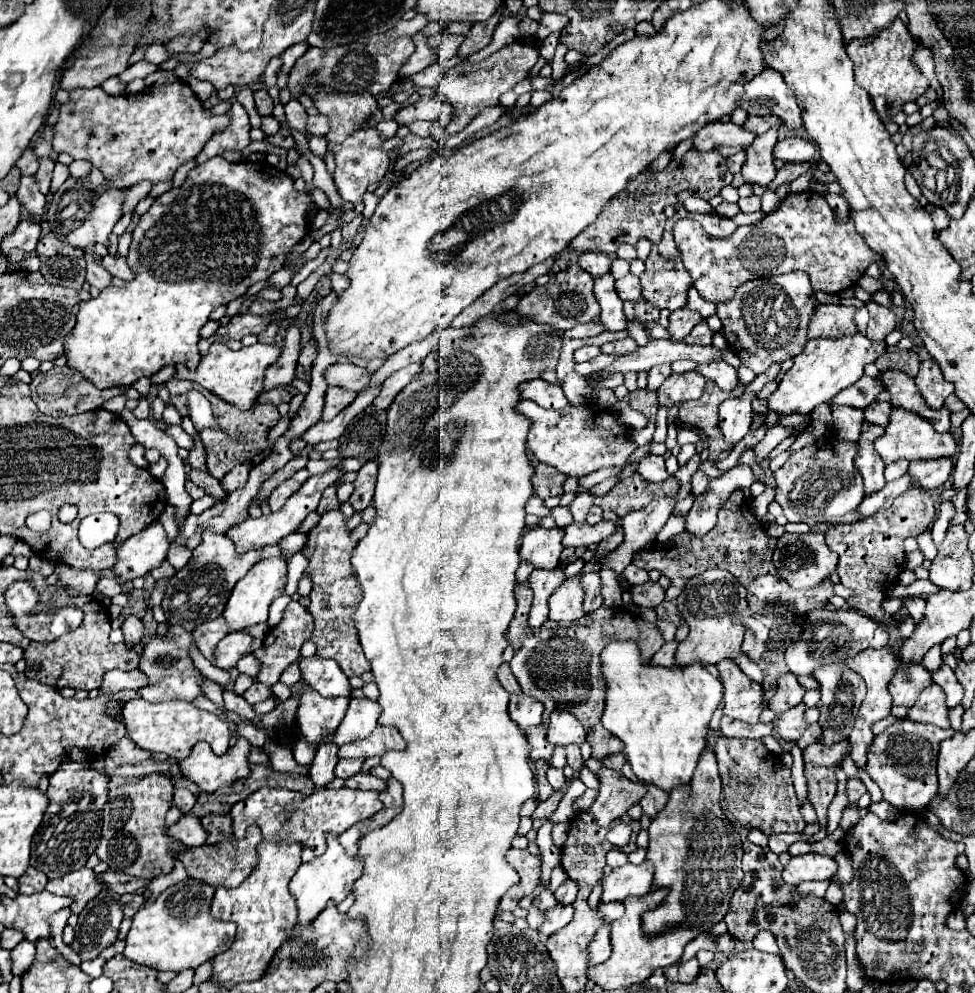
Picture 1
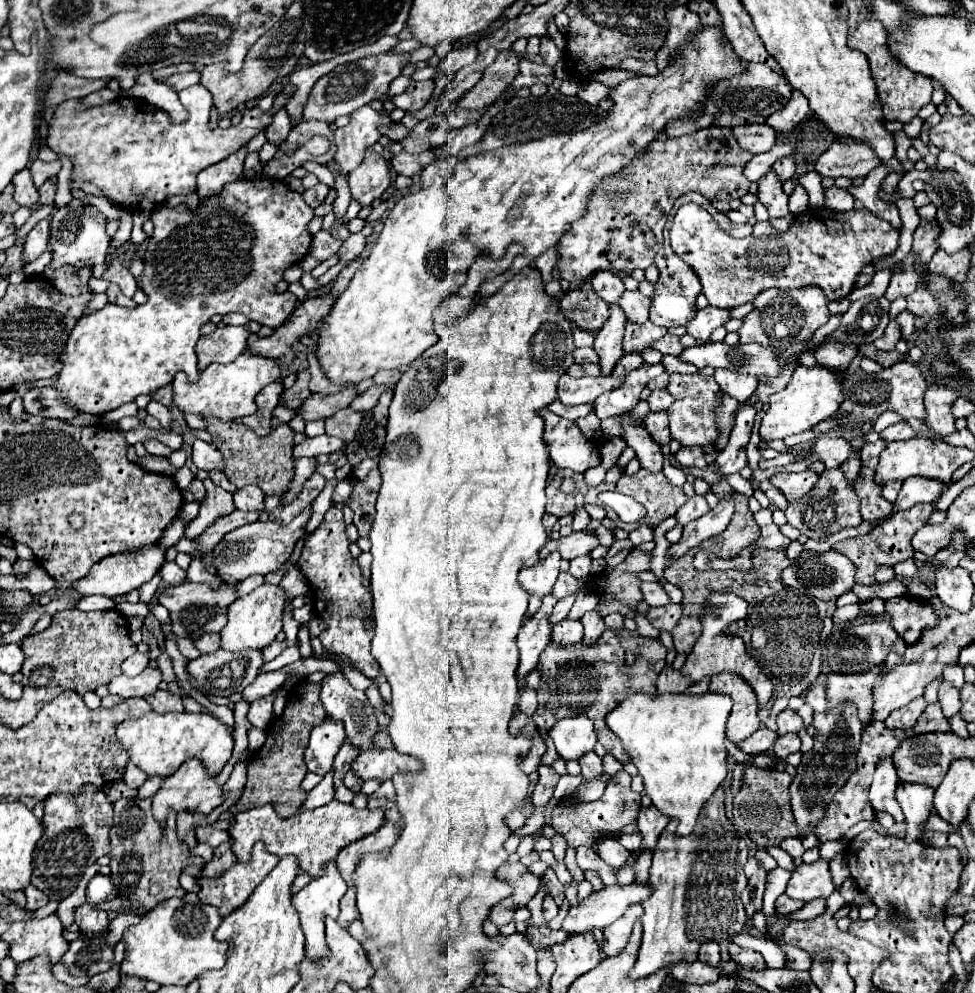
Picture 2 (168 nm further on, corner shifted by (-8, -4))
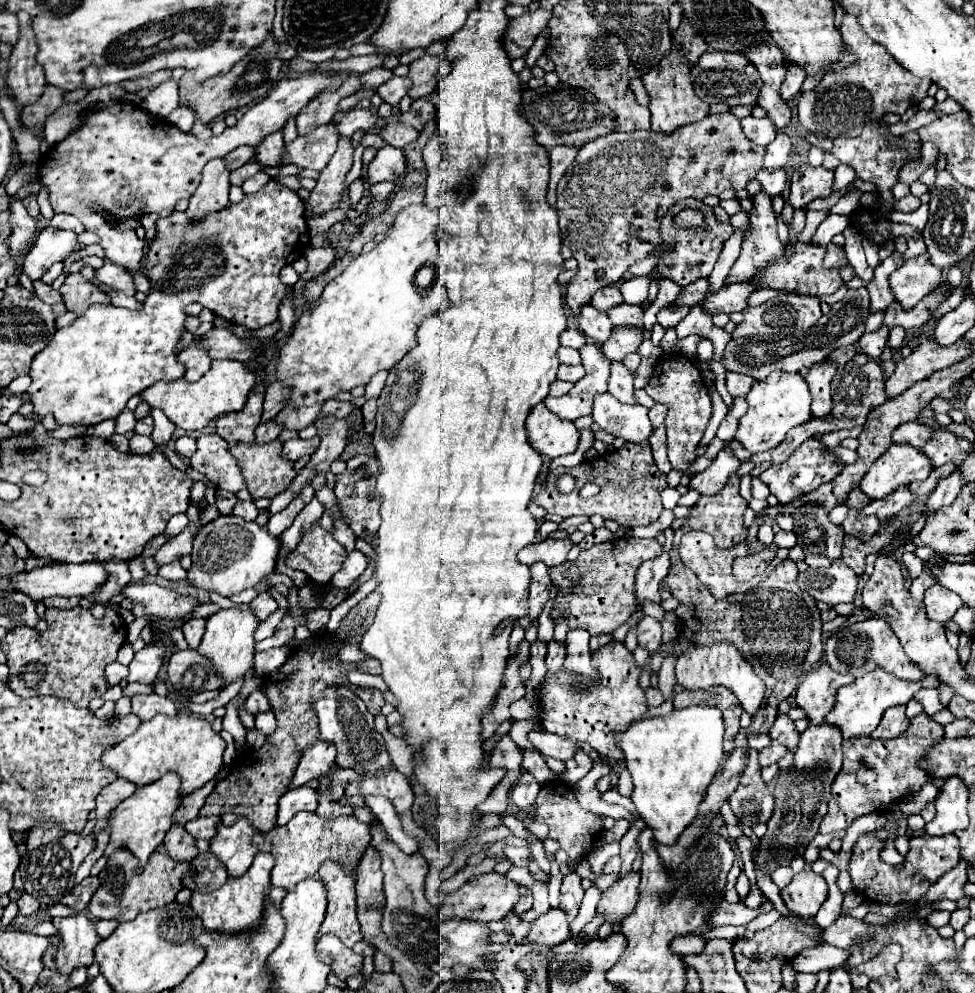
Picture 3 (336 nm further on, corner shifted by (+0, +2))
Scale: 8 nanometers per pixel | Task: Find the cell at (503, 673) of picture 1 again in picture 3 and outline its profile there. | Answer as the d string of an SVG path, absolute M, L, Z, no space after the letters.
M521 698L517 702L510 705L510 714L517 720L529 719L538 709L533 703L529 702L527 698Z

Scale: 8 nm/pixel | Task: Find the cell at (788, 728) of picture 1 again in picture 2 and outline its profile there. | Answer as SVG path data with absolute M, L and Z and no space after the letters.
M785 734L785 736L777 738L777 742L773 746L773 754L775 754L775 758L785 760L789 754L797 752L799 746L801 746L801 740L797 734Z

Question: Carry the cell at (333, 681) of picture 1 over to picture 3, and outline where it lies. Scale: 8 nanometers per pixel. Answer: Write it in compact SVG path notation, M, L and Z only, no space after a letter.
M341 684L327 686L323 696L313 702L313 712L319 718L321 740L333 742L337 748L337 764L341 764L341 768L351 768L361 774L365 770L377 770L391 764L389 754L385 750L385 742L375 730L373 716L369 714L365 702L357 698L353 688L345 688Z

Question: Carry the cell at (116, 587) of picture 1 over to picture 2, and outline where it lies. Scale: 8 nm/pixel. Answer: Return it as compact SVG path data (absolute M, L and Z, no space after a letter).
M87 596L87 598L81 598L75 608L81 610L81 612L113 610L113 608L115 608L115 600L113 600L113 598L103 598L103 596Z

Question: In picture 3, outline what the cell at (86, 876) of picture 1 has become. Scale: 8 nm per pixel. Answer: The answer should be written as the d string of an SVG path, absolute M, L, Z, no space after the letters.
M75 914L55 918L55 926L61 936L61 944L55 954L57 970L61 974L69 974L77 966L89 966L93 962L93 948L101 942L95 922L85 914Z

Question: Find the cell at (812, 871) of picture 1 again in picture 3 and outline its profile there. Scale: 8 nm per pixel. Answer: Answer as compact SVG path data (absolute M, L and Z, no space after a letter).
M803 870L793 876L789 886L781 890L785 906L797 916L815 916L827 898L827 882L813 870Z

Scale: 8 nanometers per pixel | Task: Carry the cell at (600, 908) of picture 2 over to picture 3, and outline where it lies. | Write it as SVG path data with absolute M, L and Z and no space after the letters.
M551 908L547 914L533 920L533 930L527 936L527 942L533 942L535 950L539 952L539 946L565 942L569 934L571 934L571 926L567 920L567 912L561 908Z

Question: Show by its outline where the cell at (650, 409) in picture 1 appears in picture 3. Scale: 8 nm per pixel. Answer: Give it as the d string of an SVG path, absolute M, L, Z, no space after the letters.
M659 426L653 436L649 438L649 444L653 448L653 458L655 458L655 464L661 472L669 472L671 470L671 464L667 460L667 438L665 438L665 426Z

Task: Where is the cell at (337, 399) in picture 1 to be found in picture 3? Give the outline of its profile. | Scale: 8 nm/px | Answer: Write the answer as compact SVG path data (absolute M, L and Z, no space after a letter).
M323 416L315 422L317 428L317 436L321 438L321 444L317 448L317 452L311 456L309 464L297 472L297 476L293 478L291 486L287 492L281 492L279 496L275 496L271 500L269 506L269 514L275 514L279 510L283 510L289 500L293 500L293 496L305 486L309 484L309 480L317 474L317 472L327 472L331 462L337 460L347 444L347 420L345 418L335 418L335 416Z

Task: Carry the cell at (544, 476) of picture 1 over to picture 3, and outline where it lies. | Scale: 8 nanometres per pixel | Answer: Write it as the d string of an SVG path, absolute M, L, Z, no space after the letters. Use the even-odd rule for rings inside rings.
M625 444L621 450L607 452L605 456L599 456L595 460L585 460L575 468L559 466L551 470L545 478L545 484L539 490L535 490L537 492L535 502L543 506L549 514L557 514L561 518L569 518L577 514L585 514L585 516L601 514L605 520L615 520L617 524L625 528L633 528L633 526L647 526L659 518L659 514L663 512L661 492L665 488L667 488L667 476L657 470L657 464L653 464L651 446L649 444ZM563 472L573 474L577 480L575 492L567 496L557 494L555 490L555 478ZM585 482L589 483L585 484ZM593 482L597 482L601 488ZM594 496L595 498L586 500Z

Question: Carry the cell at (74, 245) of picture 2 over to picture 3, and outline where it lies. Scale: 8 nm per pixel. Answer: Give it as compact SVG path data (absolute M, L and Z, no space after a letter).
M45 226L37 238L35 246L31 248L31 254L27 254L23 272L31 280L39 280L41 274L51 268L51 264L65 260L69 254L73 254L79 246L79 236L71 230L59 230L53 226Z

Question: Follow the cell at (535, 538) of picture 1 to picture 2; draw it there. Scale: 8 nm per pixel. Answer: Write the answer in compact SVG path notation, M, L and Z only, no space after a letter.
M553 552L545 560L539 560L535 568L523 568L519 572L521 588L525 588L529 594L537 594L537 596L549 594L559 576L559 562L561 562L561 556L557 552Z

